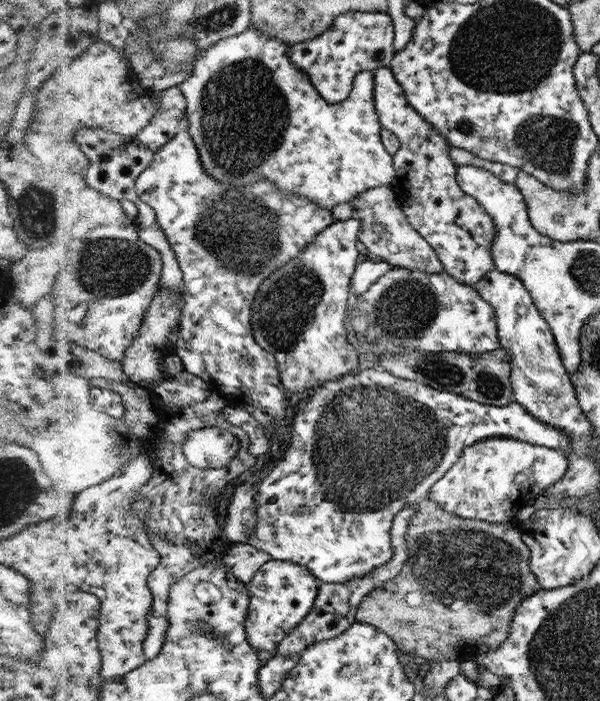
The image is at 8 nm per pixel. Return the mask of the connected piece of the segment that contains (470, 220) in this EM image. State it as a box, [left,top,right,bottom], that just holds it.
[373,67,495,285]

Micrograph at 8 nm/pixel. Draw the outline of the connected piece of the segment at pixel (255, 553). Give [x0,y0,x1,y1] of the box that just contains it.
[223,543,273,584]

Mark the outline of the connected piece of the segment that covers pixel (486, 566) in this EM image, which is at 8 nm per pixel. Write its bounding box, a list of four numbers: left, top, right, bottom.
[355,498,542,663]

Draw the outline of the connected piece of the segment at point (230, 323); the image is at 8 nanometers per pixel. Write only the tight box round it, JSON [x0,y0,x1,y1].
[137,130,338,438]

